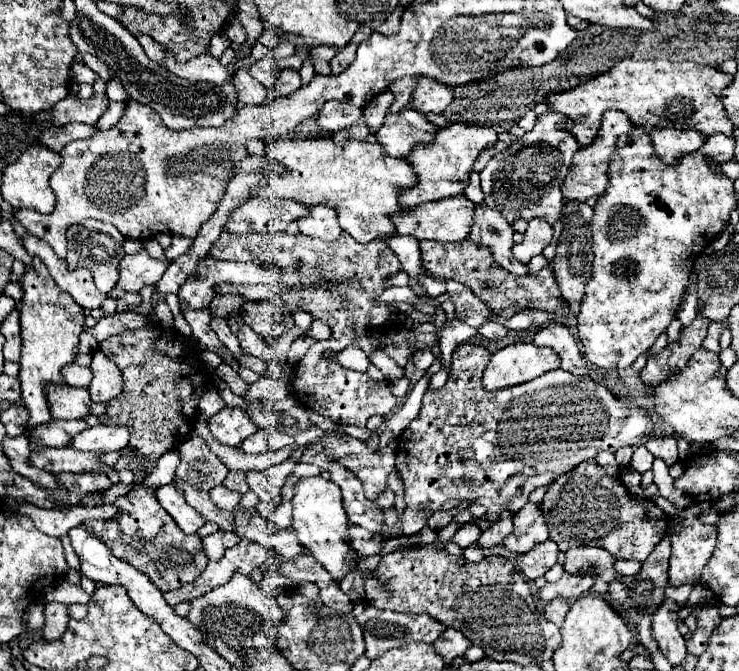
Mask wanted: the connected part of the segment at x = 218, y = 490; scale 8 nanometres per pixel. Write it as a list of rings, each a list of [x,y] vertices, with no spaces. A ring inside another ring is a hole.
[[[215,486],[213,490],[209,490],[209,498],[213,500],[213,504],[217,504],[219,508],[225,508],[225,510],[235,510],[241,500],[241,496],[237,492],[227,490],[225,486]]]

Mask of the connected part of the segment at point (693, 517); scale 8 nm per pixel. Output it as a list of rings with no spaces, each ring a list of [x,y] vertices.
[[[697,502],[685,510],[681,510],[677,516],[671,518],[671,526],[677,526],[683,520],[683,528],[673,536],[671,540],[671,558],[669,558],[669,584],[671,586],[683,586],[683,584],[697,584],[701,580],[701,568],[707,564],[715,542],[717,542],[717,530],[713,526],[701,524],[697,520],[697,514],[701,514],[705,510],[705,502]]]

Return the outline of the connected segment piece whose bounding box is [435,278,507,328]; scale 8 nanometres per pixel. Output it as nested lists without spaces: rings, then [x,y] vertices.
[[[435,278],[437,282],[447,284],[447,294],[451,298],[451,302],[455,304],[455,314],[461,322],[479,328],[485,322],[505,322],[507,318],[501,316],[499,312],[495,312],[493,308],[489,308],[473,290],[465,288],[463,284],[455,282],[455,280],[445,280],[445,278]]]

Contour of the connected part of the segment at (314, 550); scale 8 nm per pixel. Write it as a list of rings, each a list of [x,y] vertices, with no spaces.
[[[311,476],[311,478],[297,478],[293,482],[293,518],[291,518],[291,528],[295,530],[299,542],[325,566],[325,570],[335,578],[343,580],[347,572],[351,572],[355,566],[349,564],[349,550],[351,546],[347,544],[347,514],[341,504],[341,490],[337,484],[323,476]]]

